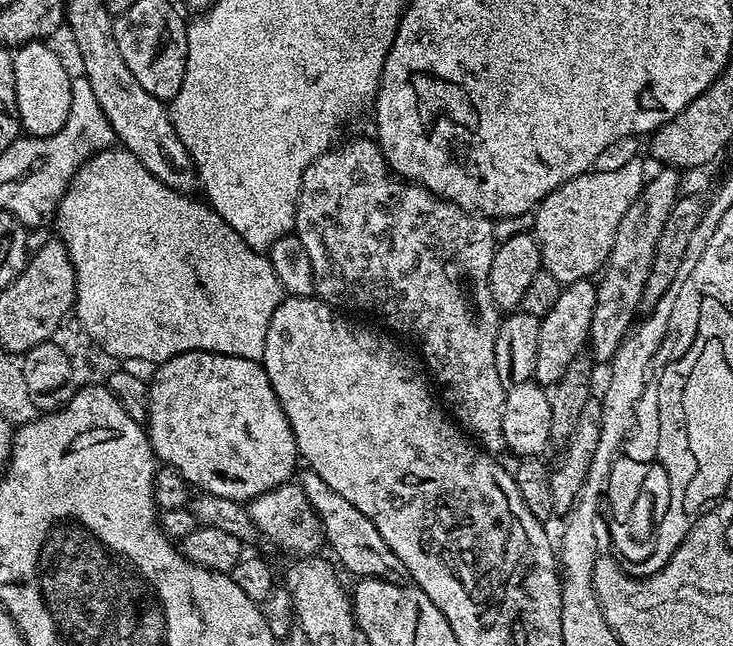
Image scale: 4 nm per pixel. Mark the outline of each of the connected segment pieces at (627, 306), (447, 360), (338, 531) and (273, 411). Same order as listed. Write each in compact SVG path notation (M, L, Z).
M667 166L661 167L659 171L653 180L651 177L645 183L639 200L630 206L630 210L626 210L626 218L622 218L618 226L618 234L608 255L608 263L604 265L596 284L594 318L590 318L587 347L597 365L607 365L614 359L618 346L622 346L622 342L632 331L638 318L639 303L650 275L651 263L654 261L658 236L670 216L671 208L682 195L681 173Z
M368 138L368 140L352 140L349 144L342 145L341 148L333 146L323 152L314 162L310 162L310 166L304 172L300 197L296 200L294 232L300 237L302 246L306 246L306 254L310 254L310 266L314 266L316 296L337 310L347 310L349 313L365 312L368 316L385 316L396 327L395 335L397 337L403 338L405 341L413 340L417 348L415 351L418 353L423 367L430 373L438 392L438 387L440 387L439 395L442 397L451 419L479 447L489 453L500 454L505 451L504 435L502 434L502 406L506 389L502 386L502 382L498 382L498 369L494 366L494 342L498 338L498 326L502 319L502 313L496 307L494 298L490 294L490 262L494 258L498 243L492 227L493 221L489 217L462 210L457 204L451 204L450 201L435 196L433 192L426 191L420 185L400 179L388 167L386 158L380 152L379 144L375 139Z
M302 472L299 473L301 476L298 476L298 483L304 489L306 498L310 498L310 506L314 506L322 522L327 547L332 547L331 555L338 561L339 567L345 573L353 572L353 577L356 578L376 576L380 580L389 580L395 584L405 583L408 576L406 566L400 561L398 554L394 554L394 550L386 546L386 538L378 534L378 526L374 526L374 522L370 522L370 518L366 518L366 514L362 514L358 506L346 502L342 494L334 494L334 490L330 490L330 486L326 486L326 482L322 482L322 478L318 478L316 472Z
M183 352L153 372L148 384L146 431L161 465L178 470L193 489L241 502L256 500L293 479L296 460L298 464L294 430L261 361L217 352Z

